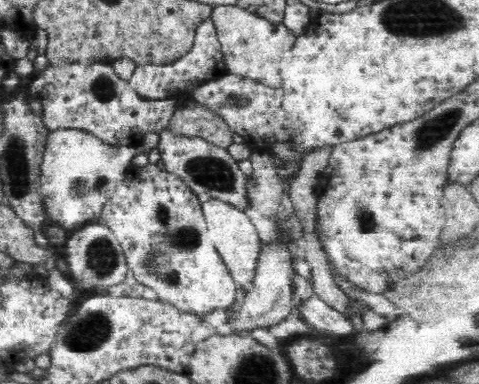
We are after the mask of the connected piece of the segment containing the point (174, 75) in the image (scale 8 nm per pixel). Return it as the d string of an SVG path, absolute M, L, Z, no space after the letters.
M211 18L204 20L204 23L196 28L198 34L194 40L192 51L187 52L186 56L170 65L143 65L137 66L136 71L130 78L128 84L133 91L146 100L168 100L177 98L188 84L196 82L216 80L229 74L224 63L224 54L220 46L220 41L216 34Z

